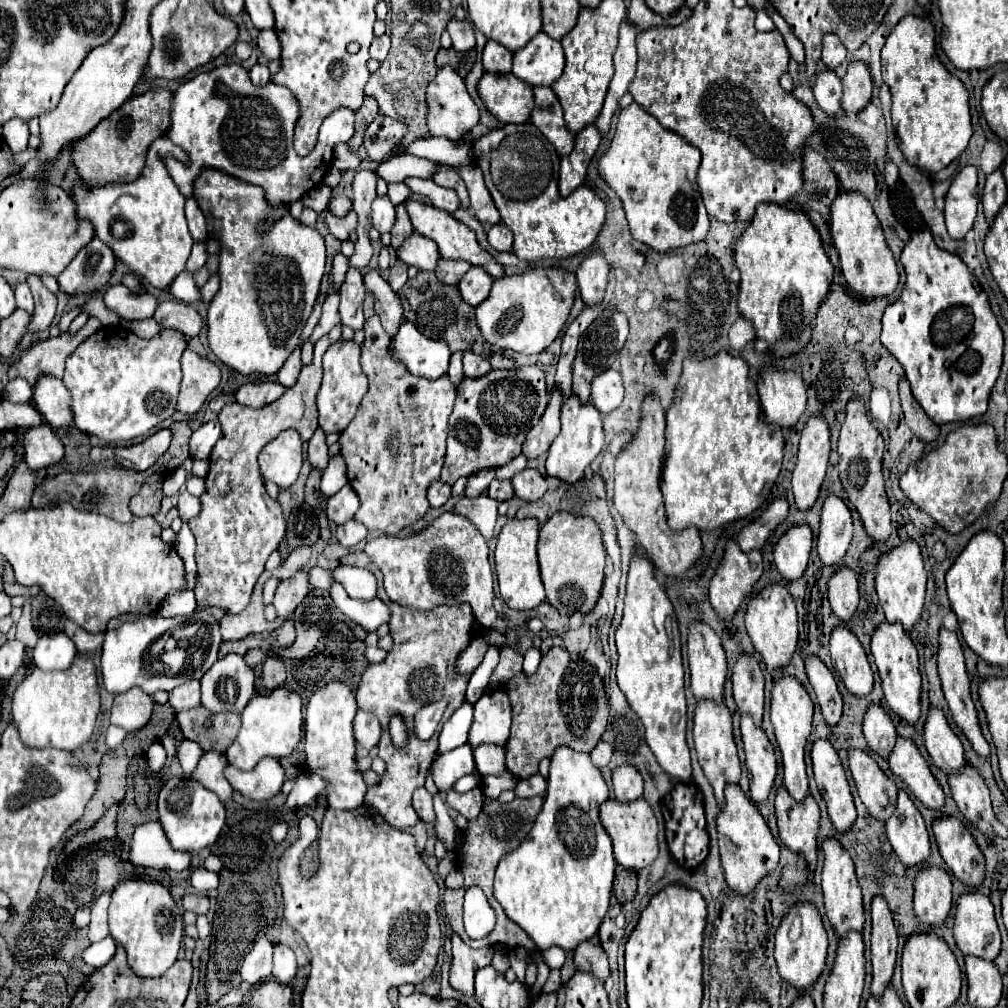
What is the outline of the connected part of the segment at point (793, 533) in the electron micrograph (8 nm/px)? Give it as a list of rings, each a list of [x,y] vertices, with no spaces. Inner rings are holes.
[[[795,526],[789,528],[779,542],[775,544],[775,566],[779,574],[785,578],[785,582],[799,580],[809,564],[809,552],[811,552],[813,534],[809,526]]]

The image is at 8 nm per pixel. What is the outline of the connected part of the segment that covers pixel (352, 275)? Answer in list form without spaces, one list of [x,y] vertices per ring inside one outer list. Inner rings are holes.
[[[349,266],[345,280],[341,284],[341,322],[353,330],[363,328],[363,300],[365,300],[365,286],[363,286],[363,274],[361,270],[355,270]]]

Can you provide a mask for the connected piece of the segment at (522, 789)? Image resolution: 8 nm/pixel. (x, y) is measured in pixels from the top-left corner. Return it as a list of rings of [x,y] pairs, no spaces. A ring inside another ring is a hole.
[[[533,774],[531,778],[519,780],[515,786],[515,796],[517,798],[533,798],[533,796],[545,796],[547,790],[547,780],[541,774]]]

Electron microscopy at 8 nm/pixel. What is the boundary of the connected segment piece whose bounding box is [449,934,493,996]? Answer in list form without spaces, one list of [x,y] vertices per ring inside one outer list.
[[[457,934],[451,936],[451,944],[453,944],[453,962],[451,962],[449,982],[459,992],[463,992],[467,996],[473,996],[475,970],[479,970],[479,968],[483,968],[491,962],[493,948],[473,950]]]

